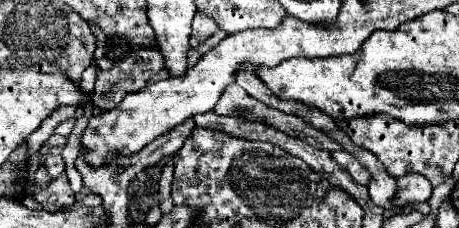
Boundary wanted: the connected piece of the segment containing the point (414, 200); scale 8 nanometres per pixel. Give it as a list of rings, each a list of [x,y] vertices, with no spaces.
[[[420,174],[402,176],[396,180],[396,184],[398,184],[398,192],[392,200],[396,206],[420,204],[432,196],[432,184],[428,184],[428,180],[424,180],[424,176]]]

